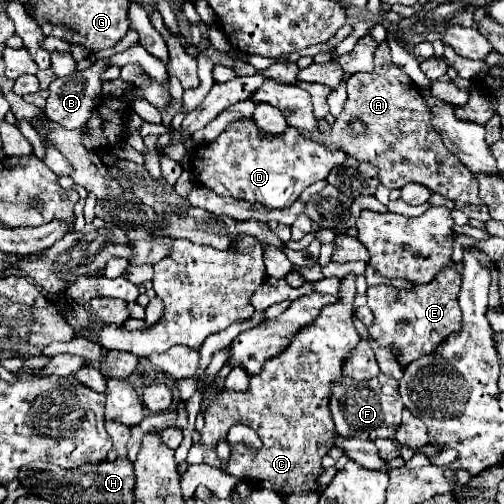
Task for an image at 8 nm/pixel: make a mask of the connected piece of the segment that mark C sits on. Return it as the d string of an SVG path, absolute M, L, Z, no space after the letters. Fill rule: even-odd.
M348 274L342 280L338 294L340 294L338 304L324 308L320 312L320 316L308 328L304 328L304 332L300 330L292 338L292 344L280 356L268 360L268 364L264 364L260 374L250 376L250 384L248 384L246 392L224 390L220 396L216 396L212 400L212 404L206 406L206 410L204 410L204 422L206 424L200 432L202 440L198 444L192 444L192 448L188 452L190 464L208 464L212 468L220 468L226 474L244 480L250 488L266 488L266 490L272 490L280 496L288 496L288 494L296 494L296 492L320 492L316 480L324 472L322 458L328 454L328 450L334 446L334 440L336 440L336 430L334 430L332 414L328 408L332 384L336 384L344 378L342 364L346 362L346 358L352 354L352 350L360 342L360 336L352 324L352 302L356 296L354 274ZM234 424L246 424L252 430L256 430L260 440L262 440L262 448L260 450L246 450L246 446L240 444L240 448L234 448L230 452L230 458L224 464L216 456L216 446L218 446L218 442L226 442L228 428L232 428Z

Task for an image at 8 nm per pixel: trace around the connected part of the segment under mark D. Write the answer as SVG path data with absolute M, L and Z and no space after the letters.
M238 120L238 122L232 122L214 142L206 142L206 144L194 148L192 170L196 170L196 172L192 172L192 174L198 180L198 184L210 188L218 196L232 196L232 198L240 198L246 202L258 202L268 208L288 208L294 200L300 198L304 188L308 188L310 184L318 182L318 180L326 180L330 170L336 166L342 166L346 162L346 158L348 158L346 152L328 150L324 144L320 144L312 138L306 138L296 128L288 128L284 132L284 136L272 138L272 136L260 132L260 128L256 126L254 120Z

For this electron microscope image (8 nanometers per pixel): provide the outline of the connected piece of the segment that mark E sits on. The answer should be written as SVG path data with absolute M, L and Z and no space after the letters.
M454 268L442 270L430 284L416 286L414 290L396 290L392 286L370 286L368 288L368 306L374 312L374 324L368 326L370 336L390 350L402 366L412 360L432 354L450 332L460 330L462 312L458 306L462 276Z

